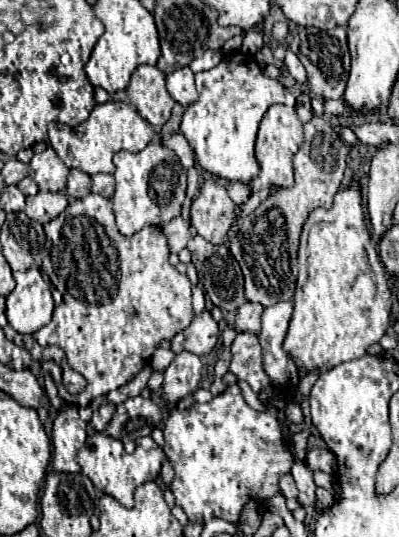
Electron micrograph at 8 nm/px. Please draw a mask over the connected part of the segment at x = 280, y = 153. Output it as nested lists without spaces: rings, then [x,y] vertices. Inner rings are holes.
[[[273,104],[269,106],[267,114],[261,120],[259,126],[259,134],[257,134],[257,160],[261,166],[259,176],[249,182],[251,188],[267,188],[271,184],[275,186],[291,186],[293,184],[293,156],[299,150],[299,146],[303,144],[303,124],[297,118],[297,112],[293,106],[285,106],[285,104]]]

